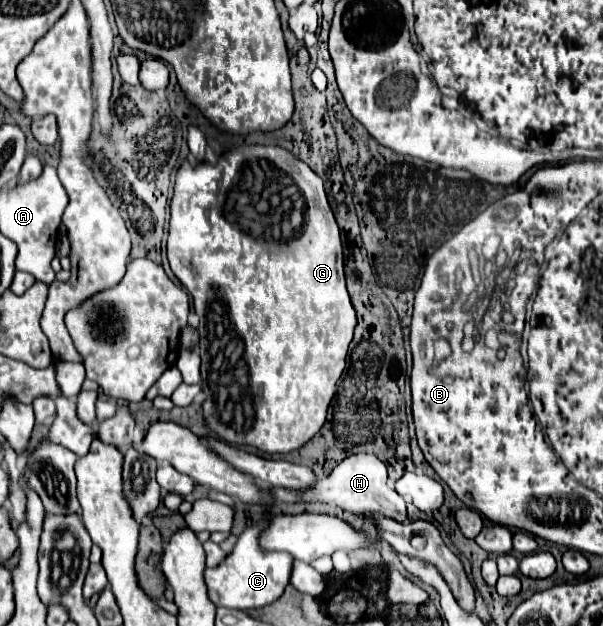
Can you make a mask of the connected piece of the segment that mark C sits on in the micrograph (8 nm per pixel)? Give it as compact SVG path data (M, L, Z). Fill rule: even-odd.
M255 522L249 528L245 528L239 534L239 540L231 554L217 566L205 570L205 584L209 600L215 606L235 608L235 610L251 610L267 606L269 602L275 602L285 586L289 584L289 574L293 568L293 556L285 552L269 552L261 550L259 534L265 528L265 522Z

